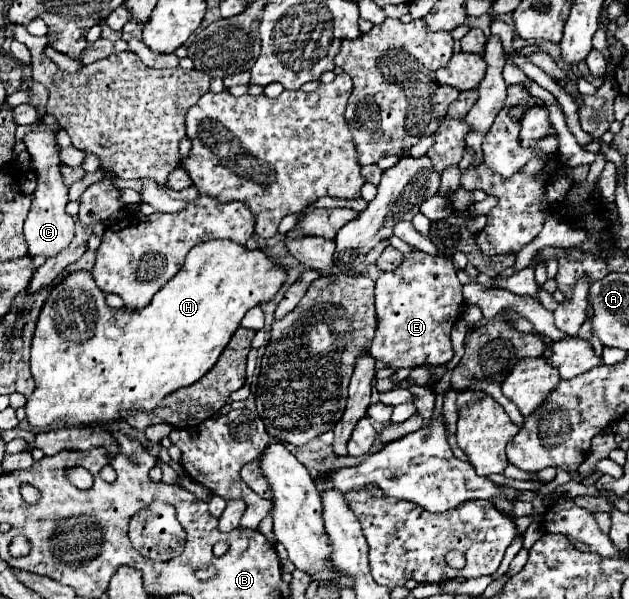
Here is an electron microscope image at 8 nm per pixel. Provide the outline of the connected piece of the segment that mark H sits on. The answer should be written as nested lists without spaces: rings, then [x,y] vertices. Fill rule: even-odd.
[[[204,241],[204,243],[198,243],[196,247],[192,247],[192,251],[186,255],[184,267],[154,295],[152,303],[148,307],[142,307],[140,311],[108,307],[106,301],[104,301],[104,293],[96,287],[96,283],[92,281],[92,275],[88,271],[76,271],[76,273],[64,277],[64,281],[58,283],[54,287],[54,291],[48,295],[48,299],[46,299],[46,303],[42,307],[42,313],[38,317],[34,339],[32,339],[30,369],[32,369],[32,377],[34,377],[36,389],[34,389],[34,393],[30,395],[30,399],[28,399],[26,407],[24,407],[26,409],[26,419],[28,419],[30,427],[32,427],[32,431],[38,433],[38,431],[52,429],[56,425],[90,425],[90,423],[98,423],[98,421],[112,421],[112,423],[116,423],[116,421],[122,419],[124,411],[138,411],[138,409],[152,411],[152,409],[156,409],[168,393],[172,393],[176,389],[182,389],[182,387],[188,387],[188,385],[196,383],[200,377],[204,377],[214,367],[214,363],[218,361],[220,353],[228,345],[228,341],[234,335],[234,331],[240,327],[240,321],[242,321],[244,313],[250,307],[254,307],[254,305],[270,301],[284,281],[286,281],[286,273],[284,273],[282,265],[276,265],[260,249],[250,251],[250,249],[246,249],[246,247],[242,247],[242,245],[234,243],[234,241]]]

